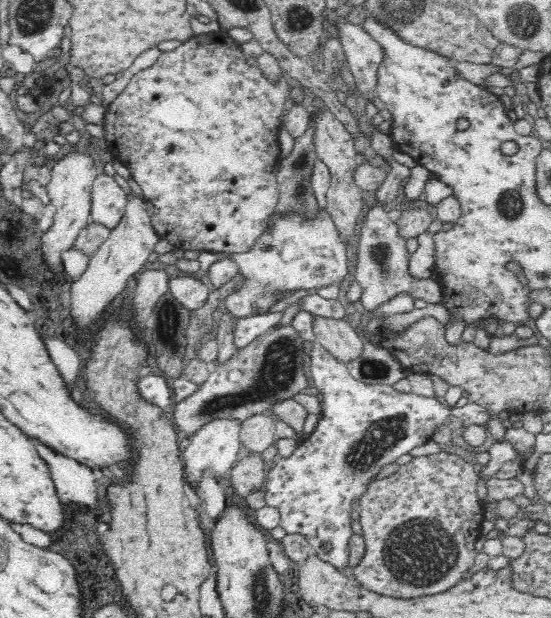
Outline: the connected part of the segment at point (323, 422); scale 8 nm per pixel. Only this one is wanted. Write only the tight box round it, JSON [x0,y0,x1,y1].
[265,341,451,571]

